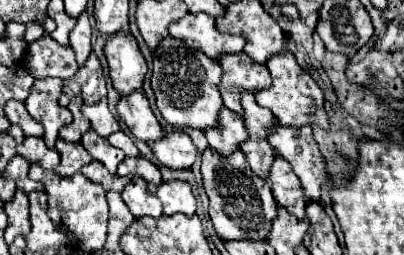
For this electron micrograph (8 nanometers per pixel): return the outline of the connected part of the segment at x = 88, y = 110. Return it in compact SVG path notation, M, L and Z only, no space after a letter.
M103 97L95 105L85 105L83 103L81 113L91 121L93 131L97 131L101 137L109 137L111 133L119 131L119 123L115 121L115 117L111 115L111 111L107 107L107 97Z

